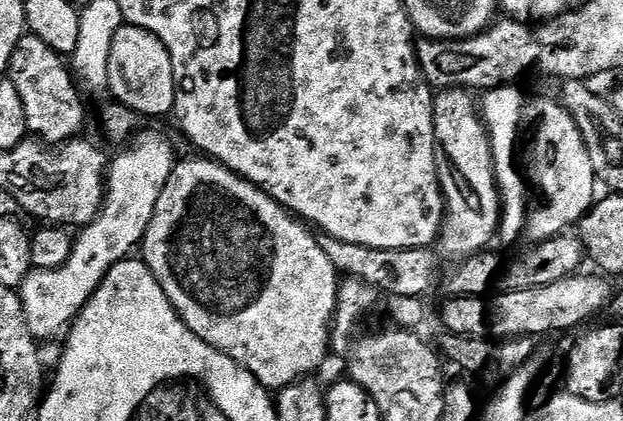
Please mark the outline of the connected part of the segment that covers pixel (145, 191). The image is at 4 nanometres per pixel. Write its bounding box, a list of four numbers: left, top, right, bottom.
[17,132,177,340]

